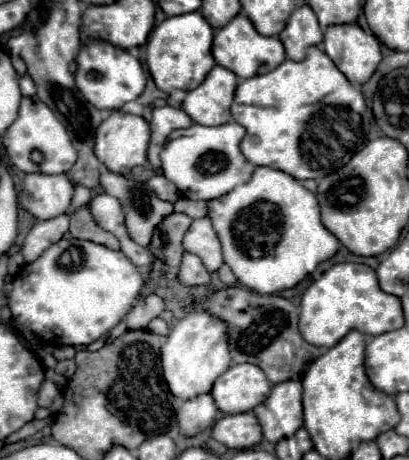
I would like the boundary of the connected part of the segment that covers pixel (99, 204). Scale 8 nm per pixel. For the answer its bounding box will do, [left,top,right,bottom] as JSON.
[89,192,127,242]

